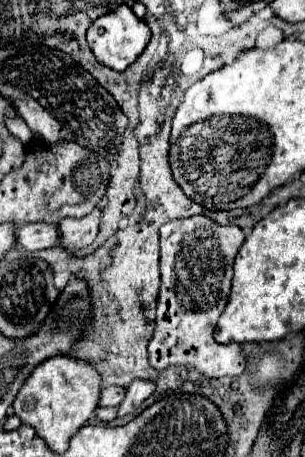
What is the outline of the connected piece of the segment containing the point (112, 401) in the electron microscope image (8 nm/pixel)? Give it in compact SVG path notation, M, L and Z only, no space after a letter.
M111 386L111 388L105 388L101 392L101 400L99 400L99 406L119 406L125 398L125 388L121 386Z

